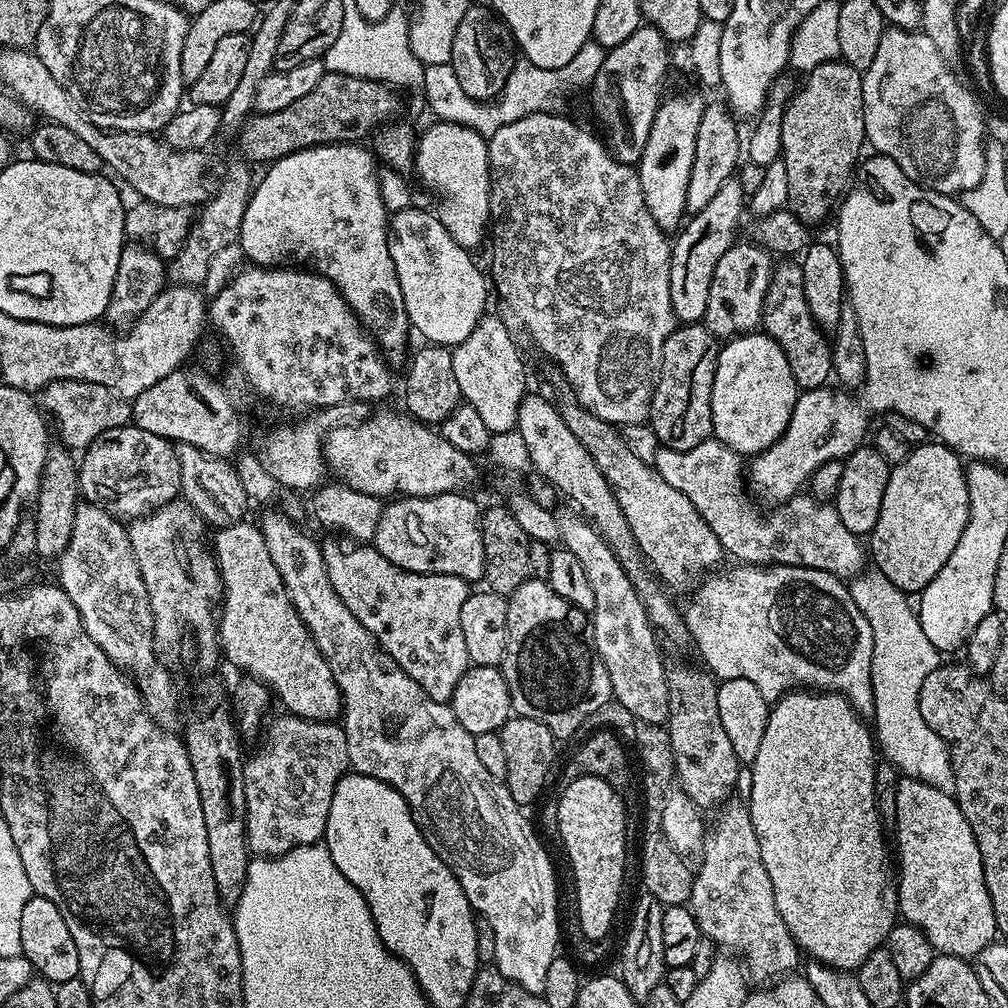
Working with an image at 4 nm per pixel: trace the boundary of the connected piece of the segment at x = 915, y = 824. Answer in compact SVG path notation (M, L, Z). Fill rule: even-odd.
M901 775L896 781L894 827L894 852L898 857L896 906L903 923L920 928L939 955L971 961L997 939L998 933L994 906L990 906L990 894L982 874L982 854L978 854L978 842L970 822L966 822L966 814L962 814L953 793L943 792L941 788L930 786L918 778Z

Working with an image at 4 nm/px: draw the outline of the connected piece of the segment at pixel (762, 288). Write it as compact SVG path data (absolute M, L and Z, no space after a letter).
M751 242L732 244L730 250L718 258L718 266L714 266L714 278L710 278L710 299L706 301L706 314L702 321L704 327L717 338L757 331L764 318L764 303L773 267L774 256L767 248Z

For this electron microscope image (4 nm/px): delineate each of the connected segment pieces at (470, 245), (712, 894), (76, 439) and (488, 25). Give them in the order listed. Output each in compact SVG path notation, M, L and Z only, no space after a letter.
M432 122L423 133L419 133L414 157L414 172L420 175L420 180L436 196L441 196L438 215L442 226L450 232L450 238L463 248L476 250L480 243L485 243L486 233L490 228L490 166L488 165L488 142L466 126Z
M739 798L729 799L715 809L714 815L716 817L712 824L710 820L704 833L704 853L692 878L692 893L687 907L692 909L701 937L711 940L721 949L741 952L736 954L742 957L747 971L753 977L756 975L760 980L768 979L764 980L768 982L787 977L797 971L802 953L786 922L782 922L782 914L778 914L778 906L774 902L774 886L770 886L770 874L766 874L766 862L762 862L762 846L758 846L758 834L754 830L747 803Z
M59 380L50 383L40 394L41 407L54 416L60 434L59 441L66 448L80 452L106 430L123 428L131 421L132 407L115 392L97 383L81 380Z
M469 6L462 22L458 25L458 34L454 34L451 62L454 74L458 76L462 89L474 100L495 99L506 85L513 61L514 41L503 20L496 15L491 7Z

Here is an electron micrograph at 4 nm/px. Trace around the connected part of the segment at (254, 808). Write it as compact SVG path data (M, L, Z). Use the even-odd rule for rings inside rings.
M279 715L267 721L268 737L256 756L249 755L244 762L246 838L248 851L256 858L281 856L307 844L321 843L334 786L350 768L346 734L339 723Z

